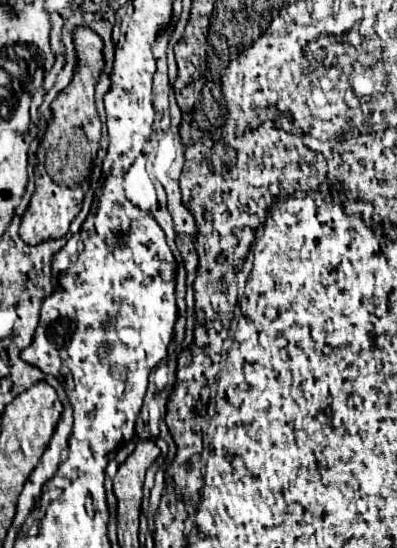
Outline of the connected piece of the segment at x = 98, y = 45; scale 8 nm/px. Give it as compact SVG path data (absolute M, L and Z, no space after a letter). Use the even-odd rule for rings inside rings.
M77 26L73 30L73 44L79 58L77 70L73 74L71 84L65 90L61 90L57 98L51 102L53 116L37 150L39 162L35 166L35 192L19 226L19 236L27 244L39 244L43 240L67 234L71 220L77 216L81 208L87 178L91 172L91 162L97 156L99 148L101 122L93 94L95 82L103 68L103 40L91 28Z

